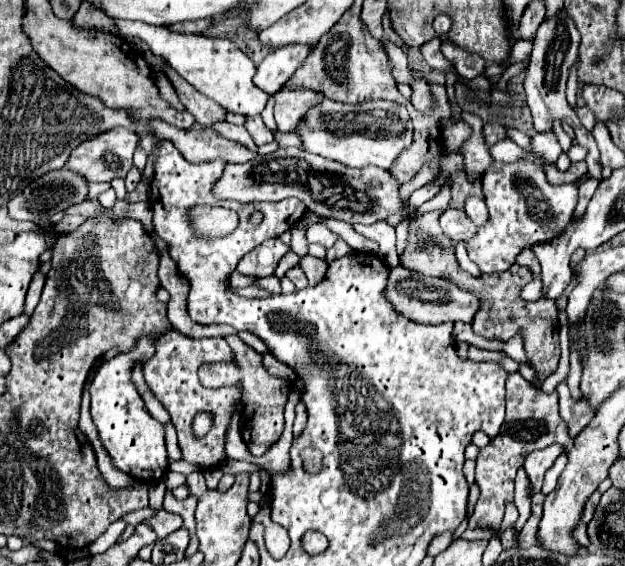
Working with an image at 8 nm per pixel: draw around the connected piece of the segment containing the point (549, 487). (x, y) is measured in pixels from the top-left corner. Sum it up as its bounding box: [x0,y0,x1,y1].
[541,454,567,494]

